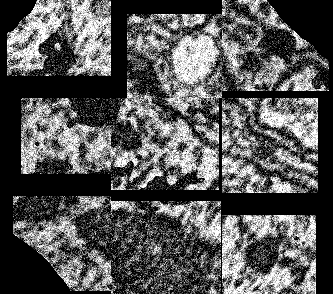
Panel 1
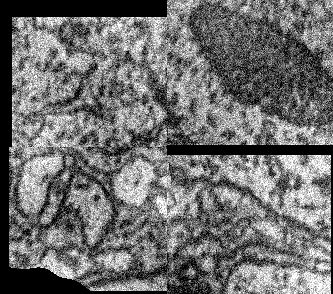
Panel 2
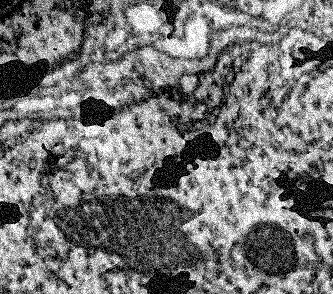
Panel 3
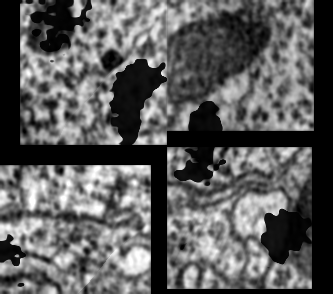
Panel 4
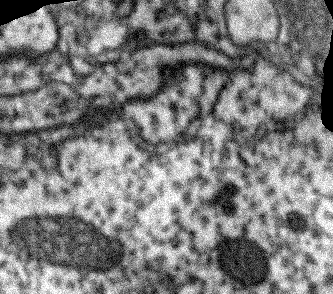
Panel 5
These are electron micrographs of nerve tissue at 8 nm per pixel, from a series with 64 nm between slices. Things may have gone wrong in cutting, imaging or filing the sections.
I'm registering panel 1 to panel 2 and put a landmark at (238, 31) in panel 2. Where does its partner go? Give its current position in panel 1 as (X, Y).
(116, 252)

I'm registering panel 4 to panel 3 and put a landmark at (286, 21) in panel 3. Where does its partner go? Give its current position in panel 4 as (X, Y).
(266, 181)

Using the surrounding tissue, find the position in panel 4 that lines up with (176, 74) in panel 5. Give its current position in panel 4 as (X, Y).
(183, 197)

